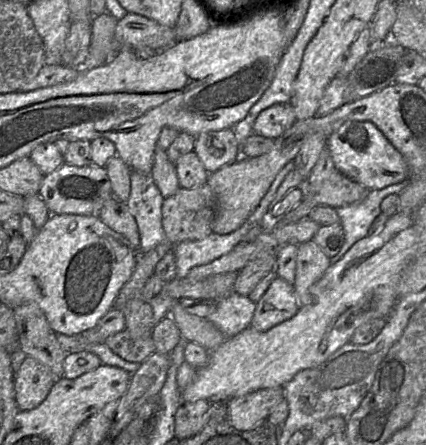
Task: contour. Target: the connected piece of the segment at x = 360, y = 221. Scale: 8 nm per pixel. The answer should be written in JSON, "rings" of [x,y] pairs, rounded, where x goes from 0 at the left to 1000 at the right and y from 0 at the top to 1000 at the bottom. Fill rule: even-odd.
{"rings":[[[944,407],[899,425],[869,427],[854,452],[784,467],[800,492],[810,537],[798,564],[775,582],[777,593],[798,587],[833,546],[864,530],[873,501],[897,479],[897,452],[913,438],[937,438],[953,416],[955,407]]]}

